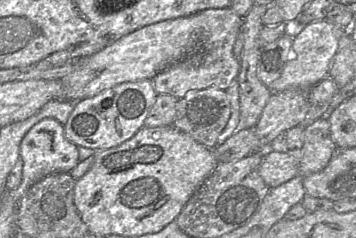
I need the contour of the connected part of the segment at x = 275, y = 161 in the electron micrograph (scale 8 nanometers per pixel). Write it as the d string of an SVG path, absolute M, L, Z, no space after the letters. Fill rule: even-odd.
M263 152L259 174L269 188L286 183L299 174L299 160L283 152Z

